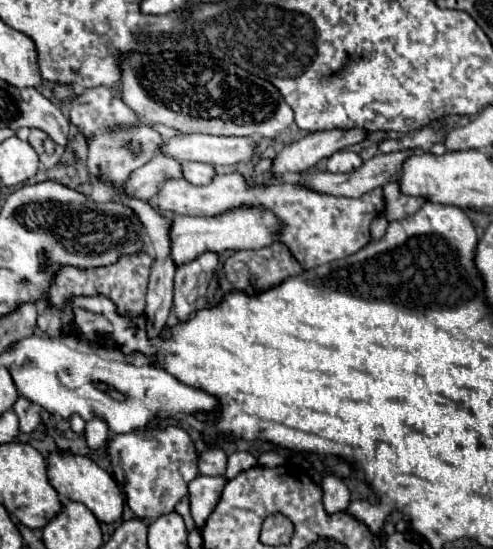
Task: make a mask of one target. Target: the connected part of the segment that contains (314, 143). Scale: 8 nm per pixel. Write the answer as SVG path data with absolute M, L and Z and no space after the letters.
M331 129L331 131L317 131L317 133L309 133L307 137L287 145L273 163L273 171L283 175L287 171L299 173L305 171L313 165L317 165L317 161L333 155L335 151L341 151L345 147L351 147L355 143L363 143L367 139L367 131L357 129Z

